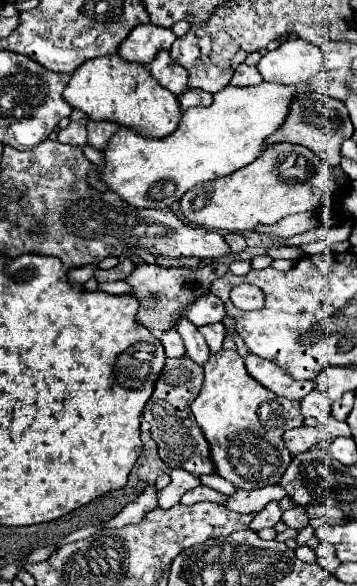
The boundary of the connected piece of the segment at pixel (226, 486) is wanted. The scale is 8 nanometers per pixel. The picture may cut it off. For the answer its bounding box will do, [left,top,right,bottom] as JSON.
[201,474,237,496]

